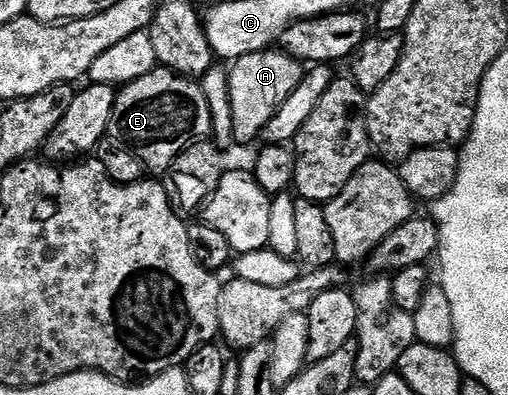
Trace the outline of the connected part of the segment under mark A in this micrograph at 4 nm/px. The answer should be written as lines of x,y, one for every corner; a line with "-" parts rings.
271,48
233,59
228,73
235,143
257,143
263,128
268,124
268,120
272,120
280,104
284,104
284,100
288,100
288,96
296,92
304,73
304,66
292,56
288,56
285,50

